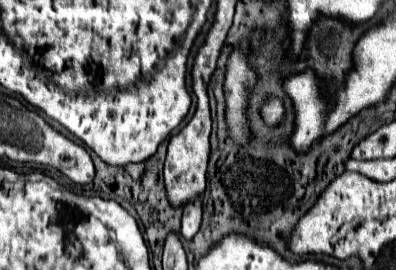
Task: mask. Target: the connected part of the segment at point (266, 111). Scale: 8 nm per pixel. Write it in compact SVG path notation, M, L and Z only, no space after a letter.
M270 98L268 104L262 108L262 118L266 120L268 126L276 126L282 122L284 118L284 108L282 108L282 102L276 100L276 98Z

